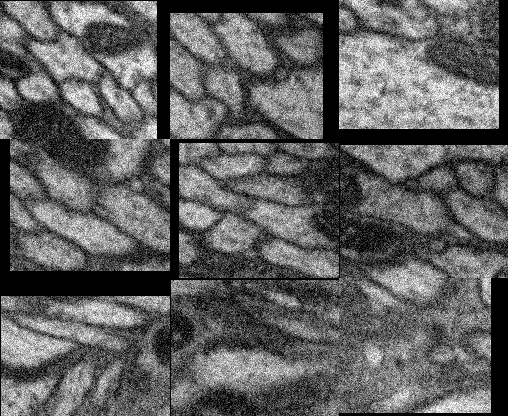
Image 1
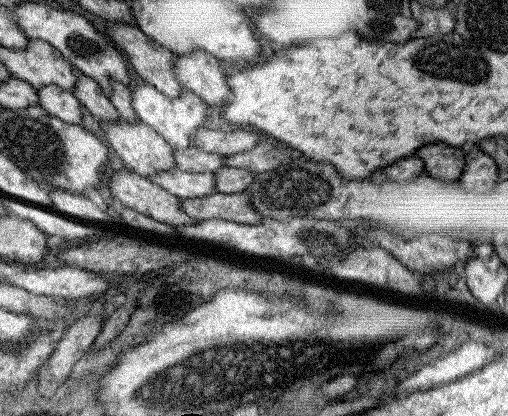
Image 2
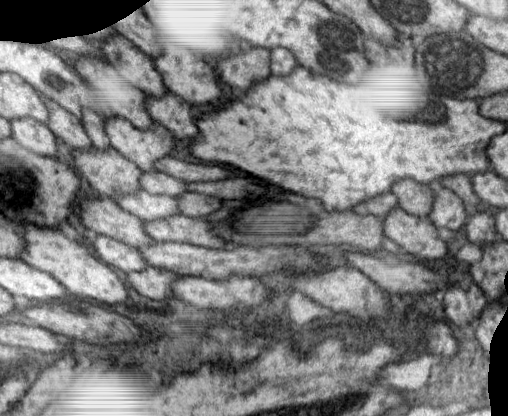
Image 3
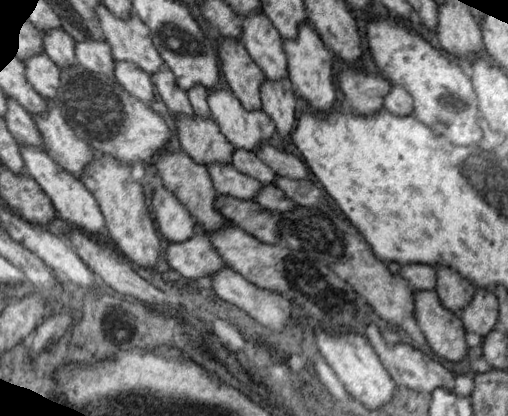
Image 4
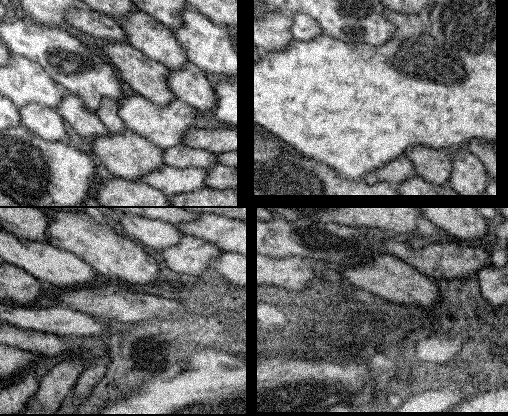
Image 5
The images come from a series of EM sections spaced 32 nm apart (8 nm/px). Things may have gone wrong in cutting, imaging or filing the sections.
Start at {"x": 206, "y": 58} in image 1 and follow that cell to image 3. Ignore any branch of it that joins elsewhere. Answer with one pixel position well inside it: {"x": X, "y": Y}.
{"x": 136, "y": 67}

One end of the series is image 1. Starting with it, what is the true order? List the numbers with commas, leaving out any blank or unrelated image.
1, 4, 5, 2, 3

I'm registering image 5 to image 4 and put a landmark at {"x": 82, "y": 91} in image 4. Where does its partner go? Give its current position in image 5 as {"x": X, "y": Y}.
{"x": 5, "y": 157}

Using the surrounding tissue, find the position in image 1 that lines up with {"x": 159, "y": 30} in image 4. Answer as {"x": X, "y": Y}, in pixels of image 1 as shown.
{"x": 86, "y": 34}

